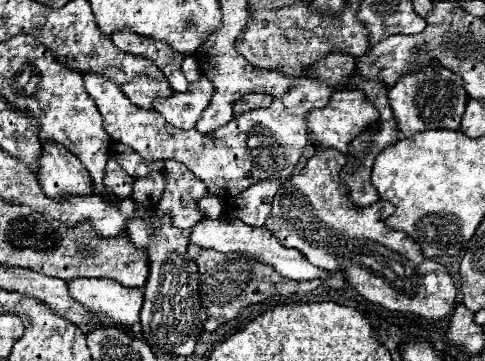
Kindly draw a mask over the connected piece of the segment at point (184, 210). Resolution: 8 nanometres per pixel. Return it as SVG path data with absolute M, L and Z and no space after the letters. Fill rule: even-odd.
M176 160L164 162L164 176L166 188L156 206L156 218L170 216L172 226L176 228L192 228L204 212L198 208L200 198L208 194L204 182L192 178L192 172Z

